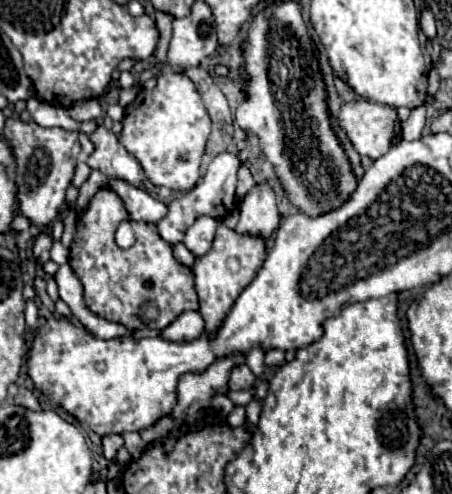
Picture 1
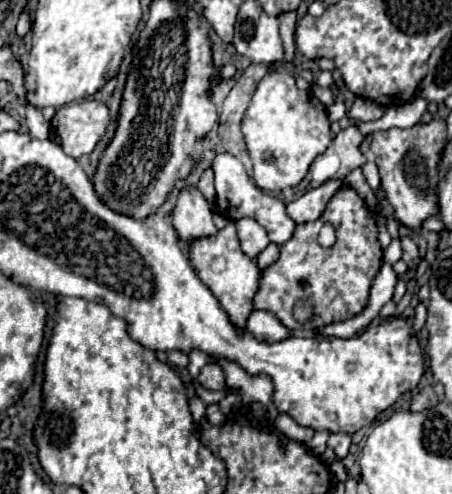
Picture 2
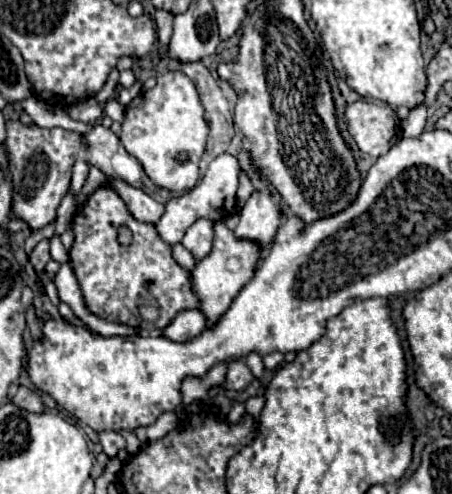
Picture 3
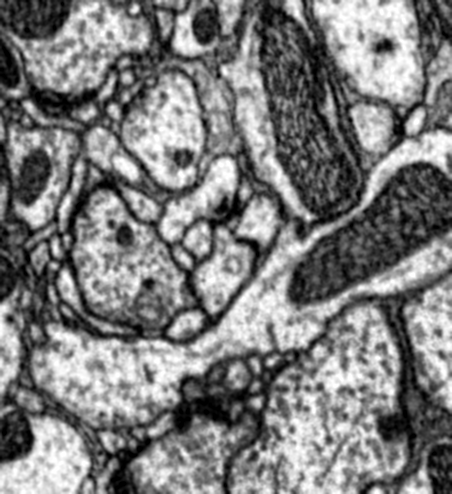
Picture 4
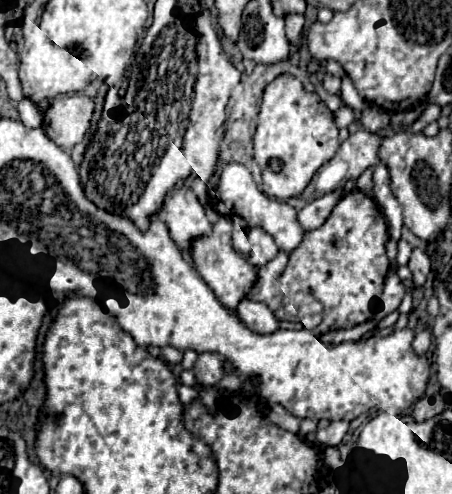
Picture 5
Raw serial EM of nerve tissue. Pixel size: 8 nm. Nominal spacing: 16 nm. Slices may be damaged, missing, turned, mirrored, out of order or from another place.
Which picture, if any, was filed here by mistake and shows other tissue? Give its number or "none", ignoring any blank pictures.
none

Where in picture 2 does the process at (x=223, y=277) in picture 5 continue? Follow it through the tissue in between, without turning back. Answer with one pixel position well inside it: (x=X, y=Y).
(x=234, y=281)

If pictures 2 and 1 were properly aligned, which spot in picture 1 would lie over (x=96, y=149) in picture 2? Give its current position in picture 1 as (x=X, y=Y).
(x=355, y=149)

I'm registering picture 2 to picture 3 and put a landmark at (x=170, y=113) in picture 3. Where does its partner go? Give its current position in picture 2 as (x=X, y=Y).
(x=281, y=113)

